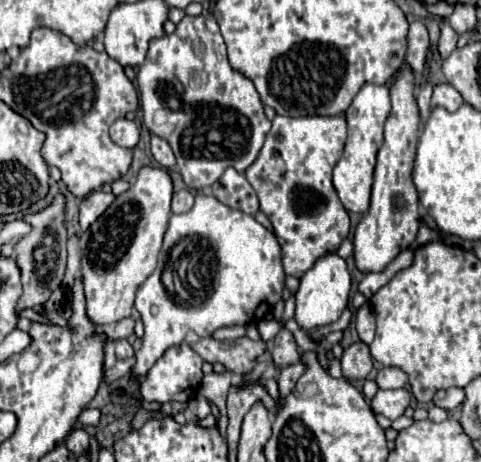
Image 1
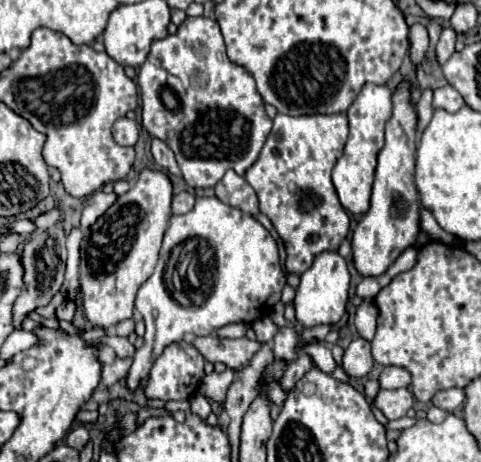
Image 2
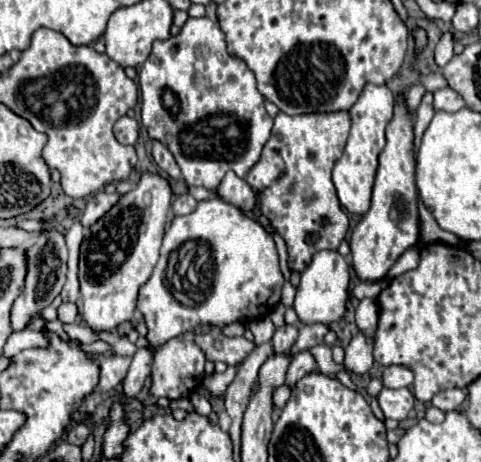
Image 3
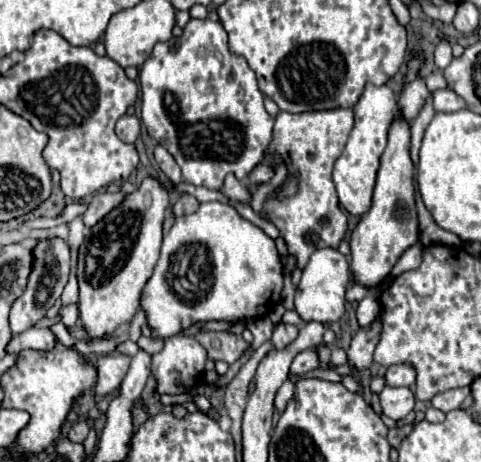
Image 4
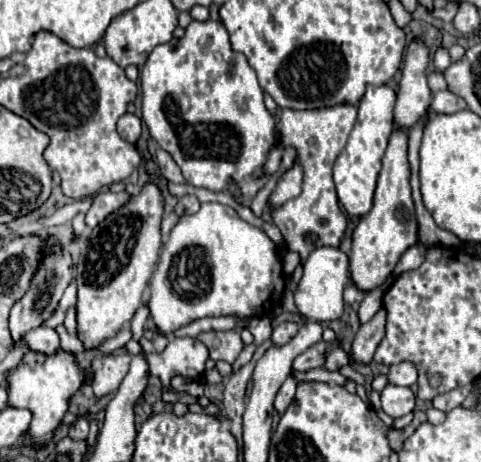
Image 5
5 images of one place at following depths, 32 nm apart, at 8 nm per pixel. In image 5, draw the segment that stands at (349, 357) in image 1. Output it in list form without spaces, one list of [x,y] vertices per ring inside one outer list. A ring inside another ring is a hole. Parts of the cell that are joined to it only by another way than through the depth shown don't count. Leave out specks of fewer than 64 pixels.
[[[384,308],[366,324],[360,326],[360,330],[354,336],[352,350],[350,350],[350,360],[358,364],[370,364],[372,356],[384,338],[384,324],[386,324],[386,312]]]

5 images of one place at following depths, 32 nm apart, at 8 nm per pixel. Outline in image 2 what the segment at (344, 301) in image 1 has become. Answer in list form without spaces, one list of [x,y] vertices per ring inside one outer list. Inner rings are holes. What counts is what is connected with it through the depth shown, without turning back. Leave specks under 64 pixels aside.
[[[322,252],[320,256],[316,256],[314,264],[300,276],[300,286],[294,298],[296,322],[300,322],[304,328],[338,322],[346,312],[348,290],[350,290],[350,274],[346,260],[338,252]]]

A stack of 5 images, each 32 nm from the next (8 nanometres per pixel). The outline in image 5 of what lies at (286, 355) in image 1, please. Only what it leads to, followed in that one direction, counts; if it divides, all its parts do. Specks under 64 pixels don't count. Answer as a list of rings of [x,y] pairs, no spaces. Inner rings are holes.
[[[282,322],[274,328],[274,334],[272,334],[272,342],[274,346],[284,346],[288,344],[298,332],[298,324],[292,324],[292,322]]]

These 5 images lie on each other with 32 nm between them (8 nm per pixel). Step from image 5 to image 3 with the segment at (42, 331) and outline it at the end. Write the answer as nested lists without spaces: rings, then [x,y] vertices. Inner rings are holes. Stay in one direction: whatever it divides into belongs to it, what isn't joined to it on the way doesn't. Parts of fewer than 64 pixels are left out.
[[[20,330],[20,332],[10,334],[10,338],[4,344],[2,354],[6,358],[12,358],[26,348],[38,348],[38,346],[44,346],[44,344],[48,344],[48,336],[44,336],[44,332],[40,332],[40,330]]]

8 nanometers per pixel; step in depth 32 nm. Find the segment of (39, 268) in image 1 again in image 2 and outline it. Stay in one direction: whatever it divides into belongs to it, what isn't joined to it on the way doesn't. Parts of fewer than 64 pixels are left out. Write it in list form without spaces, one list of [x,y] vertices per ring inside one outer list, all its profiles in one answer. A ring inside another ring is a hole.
[[[52,208],[40,216],[36,216],[32,220],[36,224],[36,230],[30,234],[30,238],[20,248],[20,262],[24,266],[24,290],[14,304],[14,326],[16,328],[20,328],[20,324],[28,312],[32,312],[38,306],[46,306],[64,282],[66,234],[64,234],[64,228],[60,226],[60,220],[62,220],[60,208]]]

